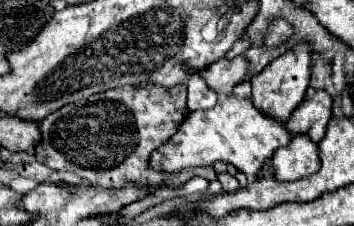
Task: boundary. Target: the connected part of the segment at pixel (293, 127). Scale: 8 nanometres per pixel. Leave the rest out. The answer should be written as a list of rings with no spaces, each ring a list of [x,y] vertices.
[[[316,89],[314,97],[306,97],[286,121],[290,133],[308,133],[314,141],[320,141],[326,133],[326,125],[332,117],[332,97],[324,89]]]

